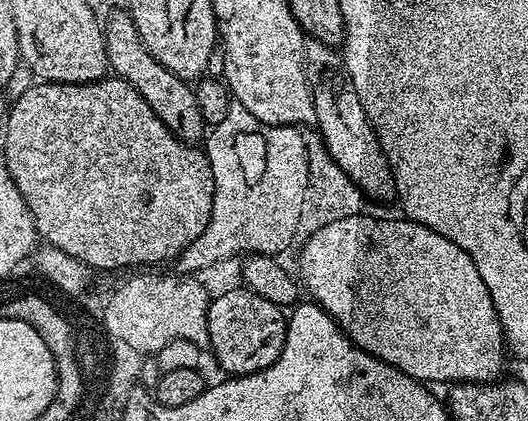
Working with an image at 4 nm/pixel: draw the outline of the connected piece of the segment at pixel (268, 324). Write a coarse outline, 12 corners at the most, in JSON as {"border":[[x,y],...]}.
{"border":[[254,291],[215,294],[209,350],[227,376],[268,369],[283,308]]}

